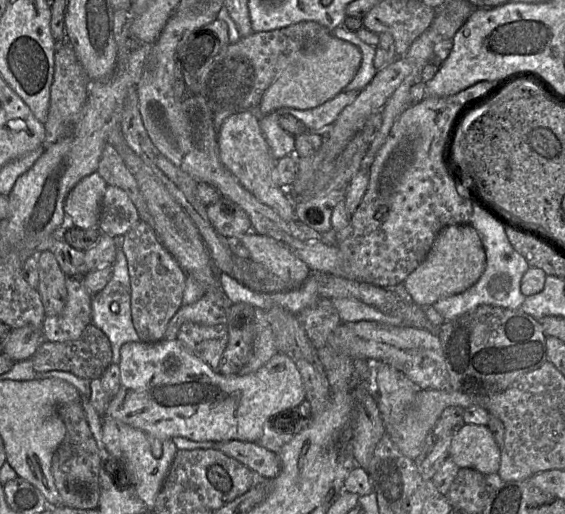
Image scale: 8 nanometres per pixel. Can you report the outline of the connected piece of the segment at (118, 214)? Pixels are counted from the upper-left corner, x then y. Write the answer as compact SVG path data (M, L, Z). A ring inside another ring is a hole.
M108 185L101 203L98 230L110 237L123 237L138 221L137 208L128 194Z

